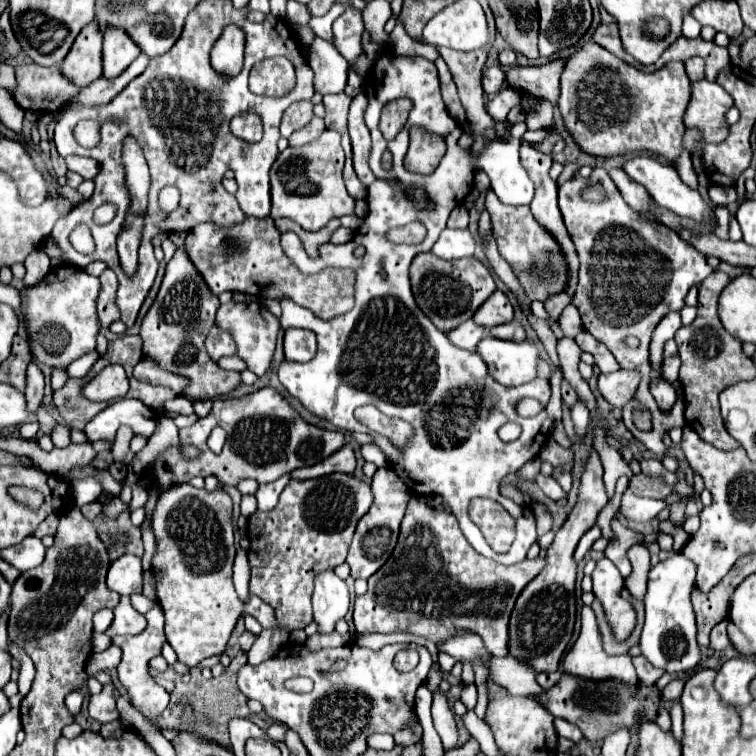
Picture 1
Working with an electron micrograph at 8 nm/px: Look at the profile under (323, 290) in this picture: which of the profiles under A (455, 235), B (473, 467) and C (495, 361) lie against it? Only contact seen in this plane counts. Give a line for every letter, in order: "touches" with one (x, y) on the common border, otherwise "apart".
A: apart
B: touches (317, 271)
C: apart

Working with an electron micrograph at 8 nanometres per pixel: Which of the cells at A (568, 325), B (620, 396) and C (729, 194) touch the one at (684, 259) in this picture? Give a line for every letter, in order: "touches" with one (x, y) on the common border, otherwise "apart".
A: touches (579, 315)
B: touches (637, 387)
C: apart

